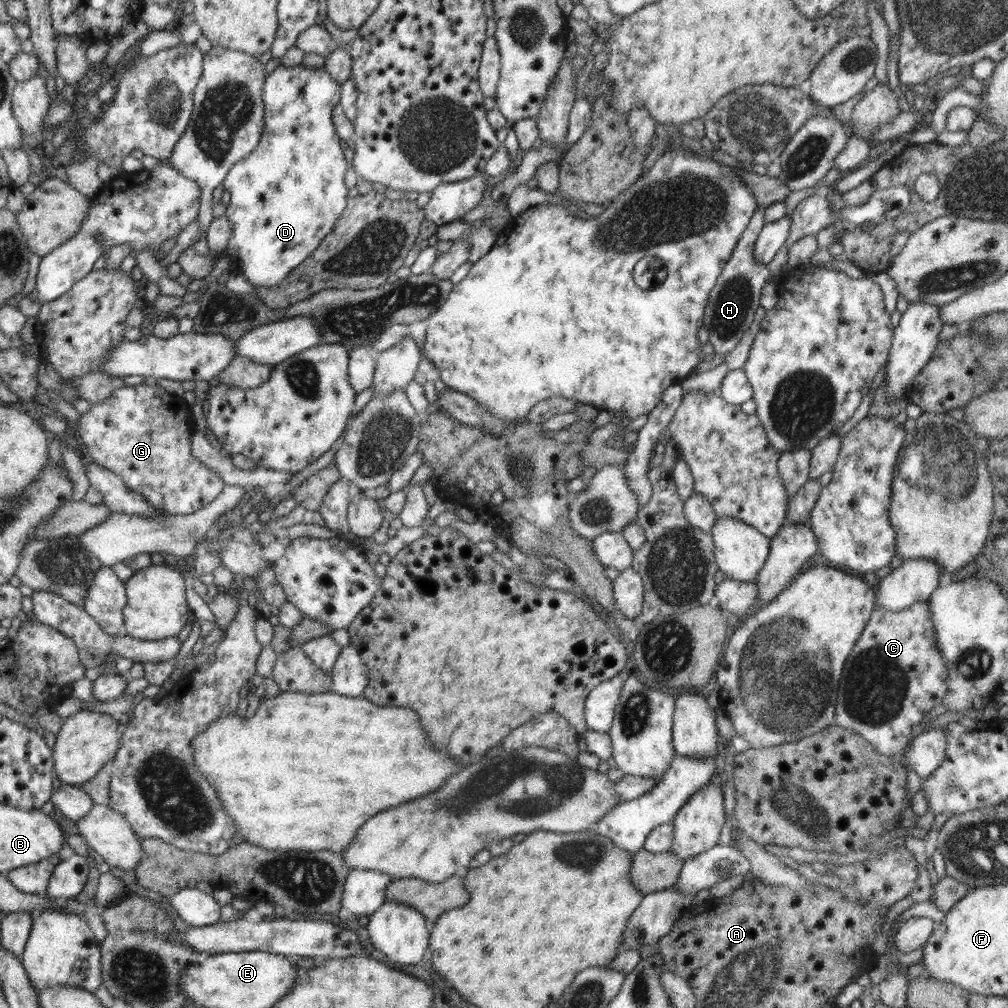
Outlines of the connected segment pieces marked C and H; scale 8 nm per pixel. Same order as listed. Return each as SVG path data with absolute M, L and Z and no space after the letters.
M927 601L915 602L899 611L889 611L876 605L863 634L856 639L844 663L836 697L836 725L859 734L880 754L890 757L903 754L914 737L912 726L919 725L922 718L943 701L948 690L947 666L934 634Z
M760 206L755 210L745 231L742 233L737 245L733 248L732 256L722 269L717 283L712 288L708 304L705 308L703 327L709 332L708 343L712 344L716 353L725 355L729 353L744 336L759 308L761 291L766 280L776 278L789 259L789 249L786 244L776 252L776 256L768 264L759 263L754 256L753 248L764 223L764 208Z

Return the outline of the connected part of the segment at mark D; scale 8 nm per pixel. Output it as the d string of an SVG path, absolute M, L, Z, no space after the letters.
M279 65L264 82L264 130L259 146L248 158L236 162L221 184L230 192L231 198L225 215L233 229L226 252L242 262L240 270L254 287L278 286L296 266L308 258L308 254L320 246L346 208L347 198L352 194L344 184L348 162L344 158L332 120L332 111L340 98L341 86L324 69L311 69L303 65L286 68Z

